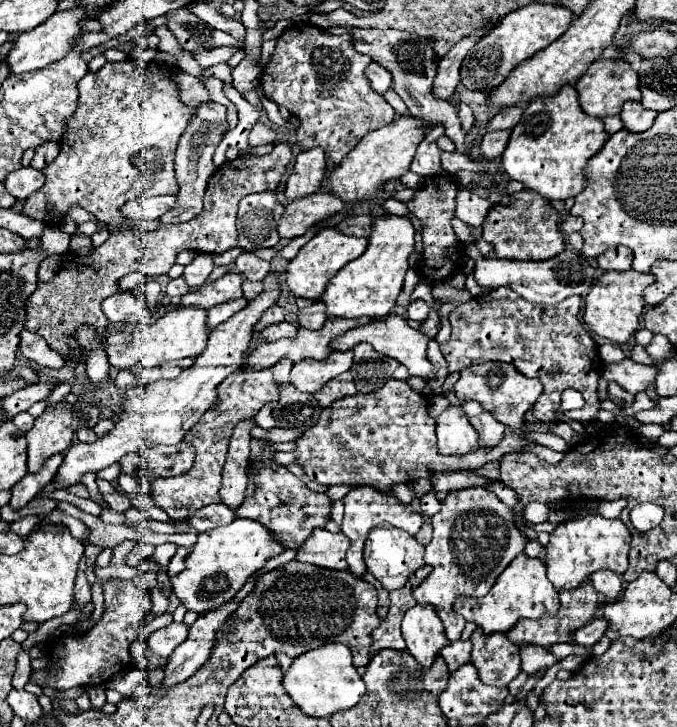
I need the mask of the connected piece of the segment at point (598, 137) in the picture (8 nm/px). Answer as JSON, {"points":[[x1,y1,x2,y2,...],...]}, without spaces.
{"points":[[563,85,555,97,531,101,523,119,511,129,509,143,501,155,501,165,511,179,537,191,541,197,555,201,575,197,583,189,583,167,605,143,603,121,587,117,577,101,577,91]]}

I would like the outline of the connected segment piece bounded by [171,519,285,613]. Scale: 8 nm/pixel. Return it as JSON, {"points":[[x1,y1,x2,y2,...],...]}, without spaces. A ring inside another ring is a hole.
{"points":[[233,519,229,525,223,527,215,527,211,531,203,531,199,533,197,543,193,545,191,553,185,559,185,569,183,573,179,573,177,577,171,577,171,585,173,585,173,593,179,597,179,601,189,609,189,611,207,611,213,609,217,605,223,605,227,601,231,601,231,597,273,557,283,553,283,541,277,539,277,535,273,531,269,531,265,525,257,523,257,521,249,521,249,519]]}

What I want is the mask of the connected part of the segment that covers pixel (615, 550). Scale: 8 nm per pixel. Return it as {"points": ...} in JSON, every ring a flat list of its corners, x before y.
{"points":[[595,513,563,521,549,535,549,543,545,547,547,577,555,585,555,589,561,591,577,587,595,569,611,569,621,575,627,569,629,543,631,543,631,531,623,525,621,519,605,519,599,513]]}

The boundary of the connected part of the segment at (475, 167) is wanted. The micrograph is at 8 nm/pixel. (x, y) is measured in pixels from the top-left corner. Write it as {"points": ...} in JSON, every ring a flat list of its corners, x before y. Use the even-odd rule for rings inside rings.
{"points":[[441,150,441,166,447,173,454,174,459,170,468,170,476,173,486,172,481,161,469,159,466,155,456,151,446,152]]}

